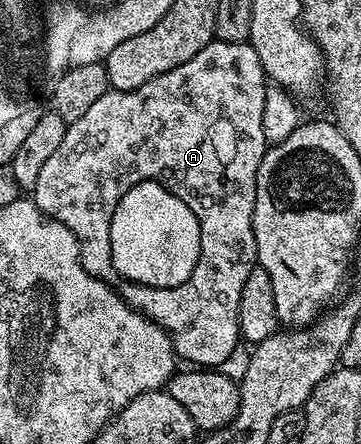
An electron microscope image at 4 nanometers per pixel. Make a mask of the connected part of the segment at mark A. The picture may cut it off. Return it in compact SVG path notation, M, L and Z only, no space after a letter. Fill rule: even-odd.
M209 42L192 60L180 64L180 68L172 68L172 72L164 72L164 76L156 76L156 80L148 80L148 84L140 84L140 88L135 90L112 90L106 91L80 120L69 123L64 132L64 141L56 152L52 152L52 157L44 164L40 176L36 180L36 188L32 191L32 201L42 214L47 214L52 220L64 224L76 236L78 241L78 251L82 257L82 263L87 272L94 278L100 278L103 282L110 284L115 281L116 273L112 262L112 243L111 229L112 216L120 204L121 197L124 196L134 185L144 181L159 182L172 193L187 204L188 208L195 213L196 220L199 221L200 228L200 248L199 262L196 264L195 271L188 277L186 283L179 284L175 287L150 287L142 283L123 281L120 286L122 299L130 305L136 312L140 312L146 318L151 318L157 326L161 326L170 336L174 344L175 355L182 358L186 364L193 364L198 368L218 368L234 354L234 349L240 343L238 333L238 309L240 308L240 292L244 292L244 280L248 280L248 272L258 261L256 252L256 240L254 239L254 205L256 204L256 176L260 168L260 160L268 149L268 143L264 136L264 125L261 124L264 113L264 98L268 87L268 79L264 68L260 64L260 56L251 48L249 42Z

